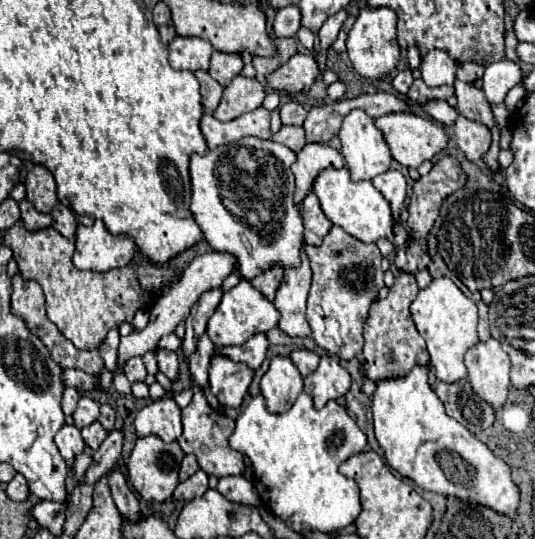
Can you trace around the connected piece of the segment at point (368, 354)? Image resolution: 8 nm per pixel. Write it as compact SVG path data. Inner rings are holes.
M400 274L390 288L388 296L382 300L376 300L370 308L368 322L364 326L364 350L362 350L362 370L366 378L370 378L374 384L384 378L404 378L412 366L426 366L428 368L428 382L434 384L436 376L430 366L428 350L424 338L418 334L412 316L410 316L410 304L420 292L414 274Z

